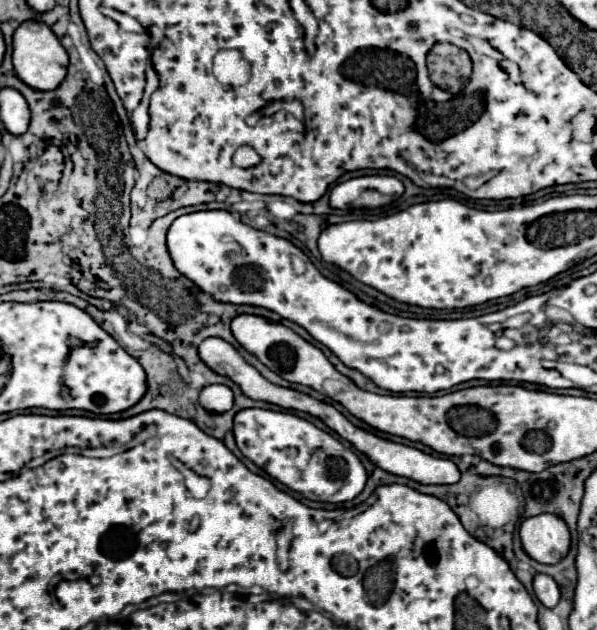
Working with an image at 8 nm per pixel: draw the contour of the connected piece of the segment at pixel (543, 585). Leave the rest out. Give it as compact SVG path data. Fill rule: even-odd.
M536 574L534 594L546 608L554 608L560 602L560 588L554 582L554 578L548 574Z

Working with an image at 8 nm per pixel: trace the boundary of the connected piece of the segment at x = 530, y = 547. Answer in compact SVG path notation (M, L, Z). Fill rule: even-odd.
M540 514L522 522L520 540L526 554L536 562L558 564L568 554L572 536L560 516Z

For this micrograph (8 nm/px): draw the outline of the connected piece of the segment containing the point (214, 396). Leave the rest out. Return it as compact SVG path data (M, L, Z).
M212 384L200 392L200 404L208 412L228 412L234 404L234 394L224 384Z

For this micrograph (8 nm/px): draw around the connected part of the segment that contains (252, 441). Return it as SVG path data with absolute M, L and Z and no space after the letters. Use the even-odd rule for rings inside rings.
M264 408L240 410L234 416L234 438L248 460L308 500L340 504L354 500L366 486L366 470L352 450L344 448L328 432L290 412Z

